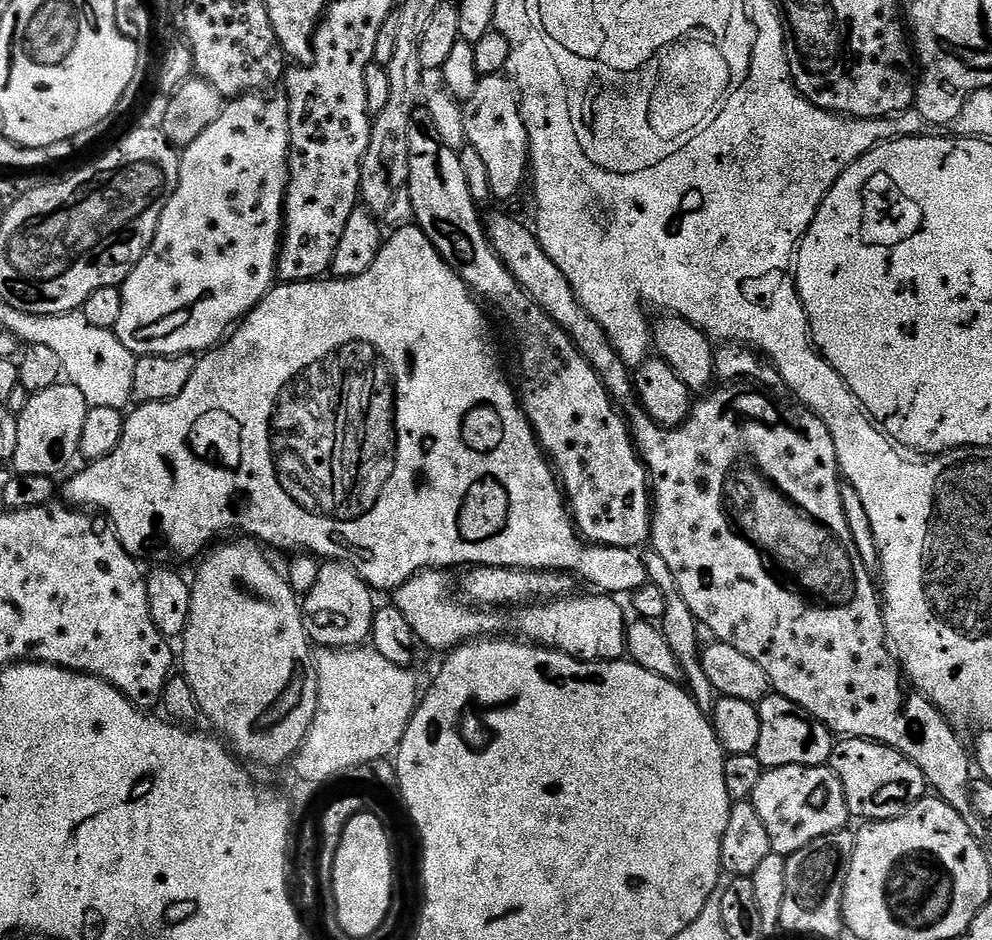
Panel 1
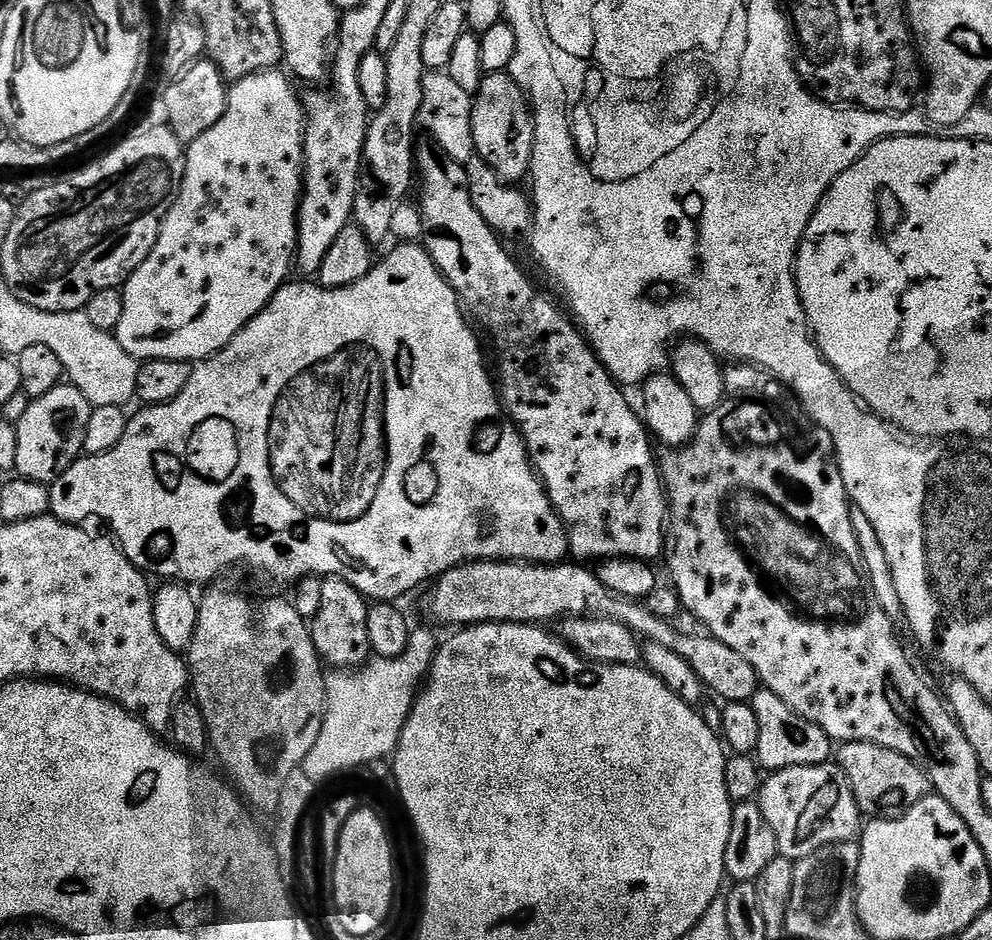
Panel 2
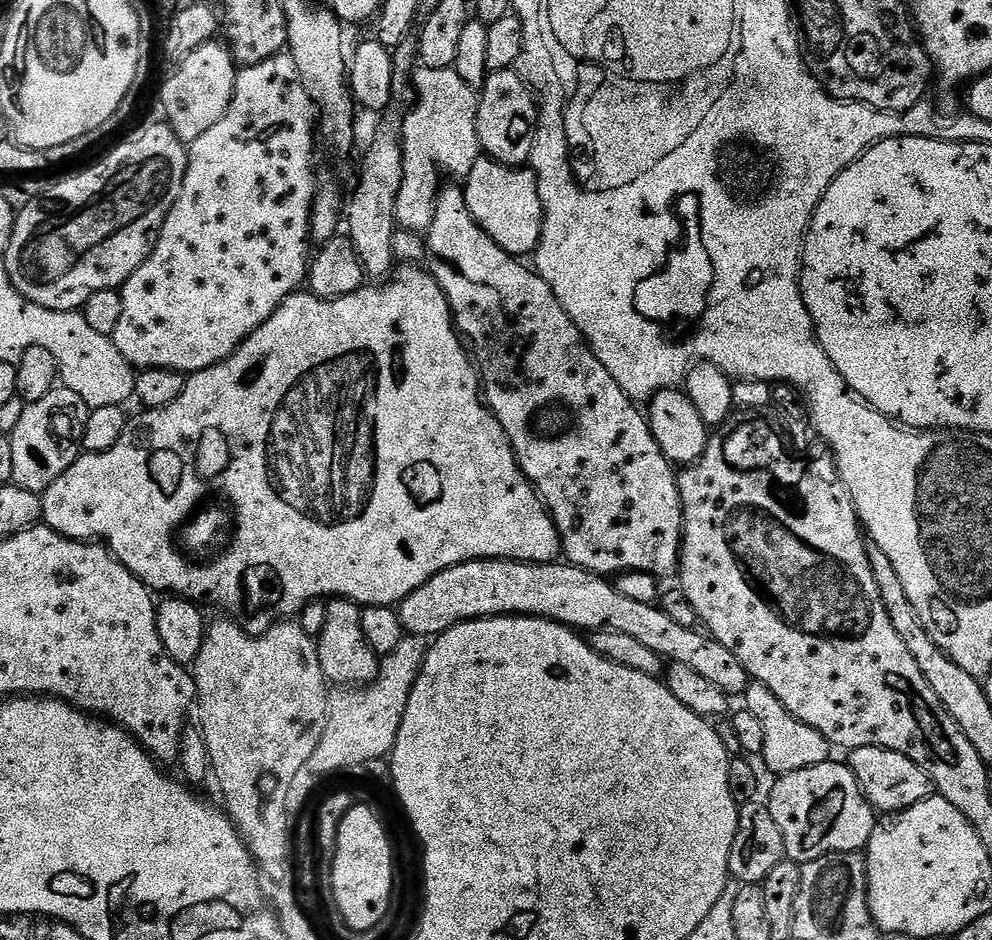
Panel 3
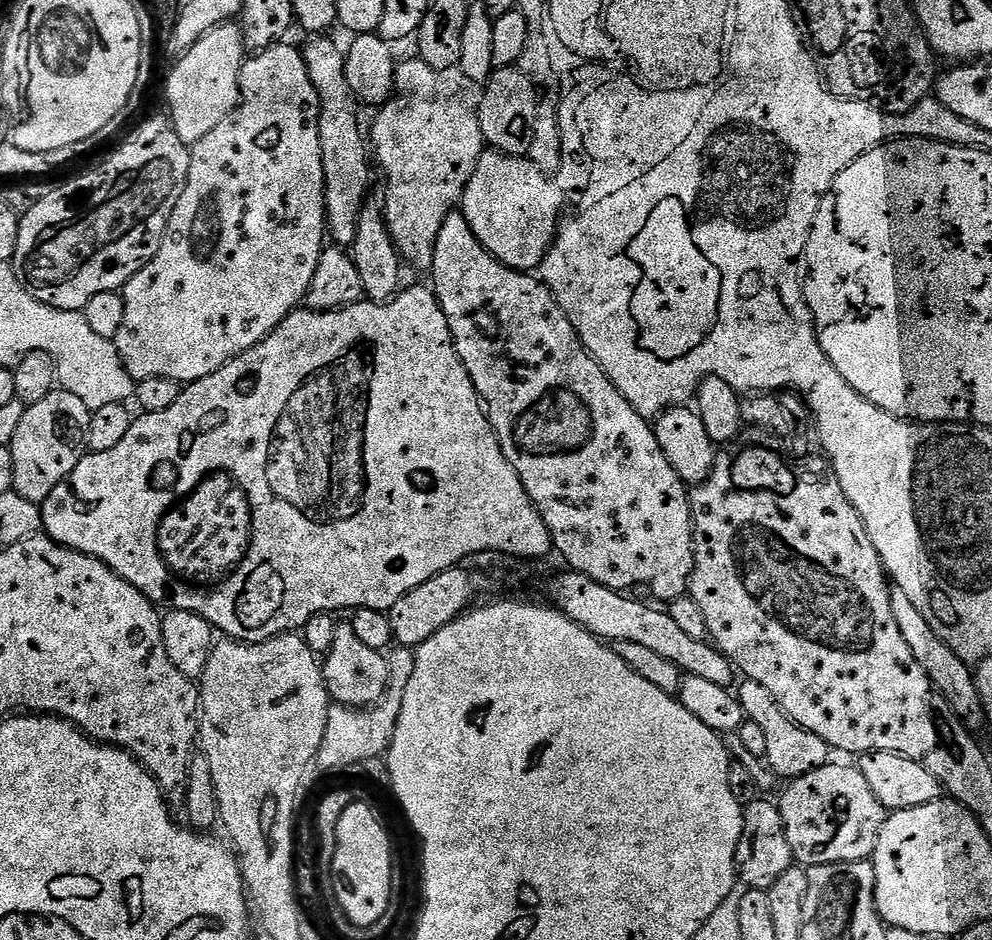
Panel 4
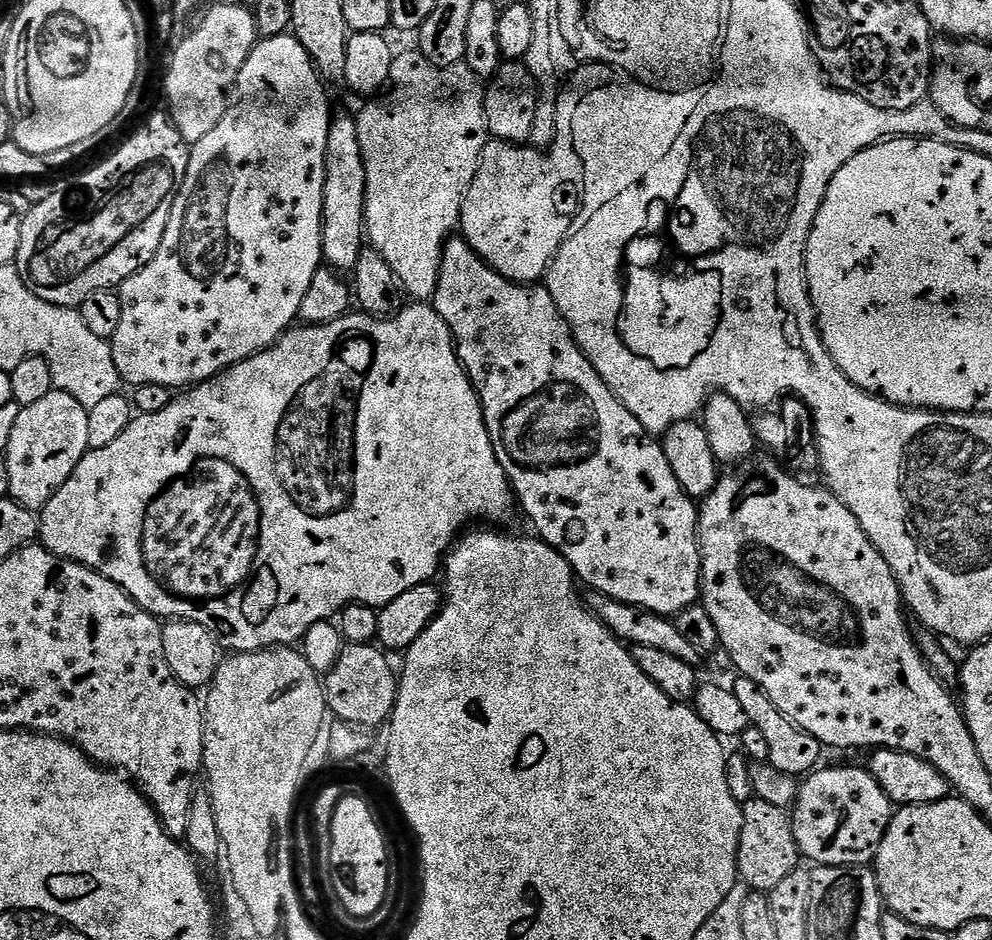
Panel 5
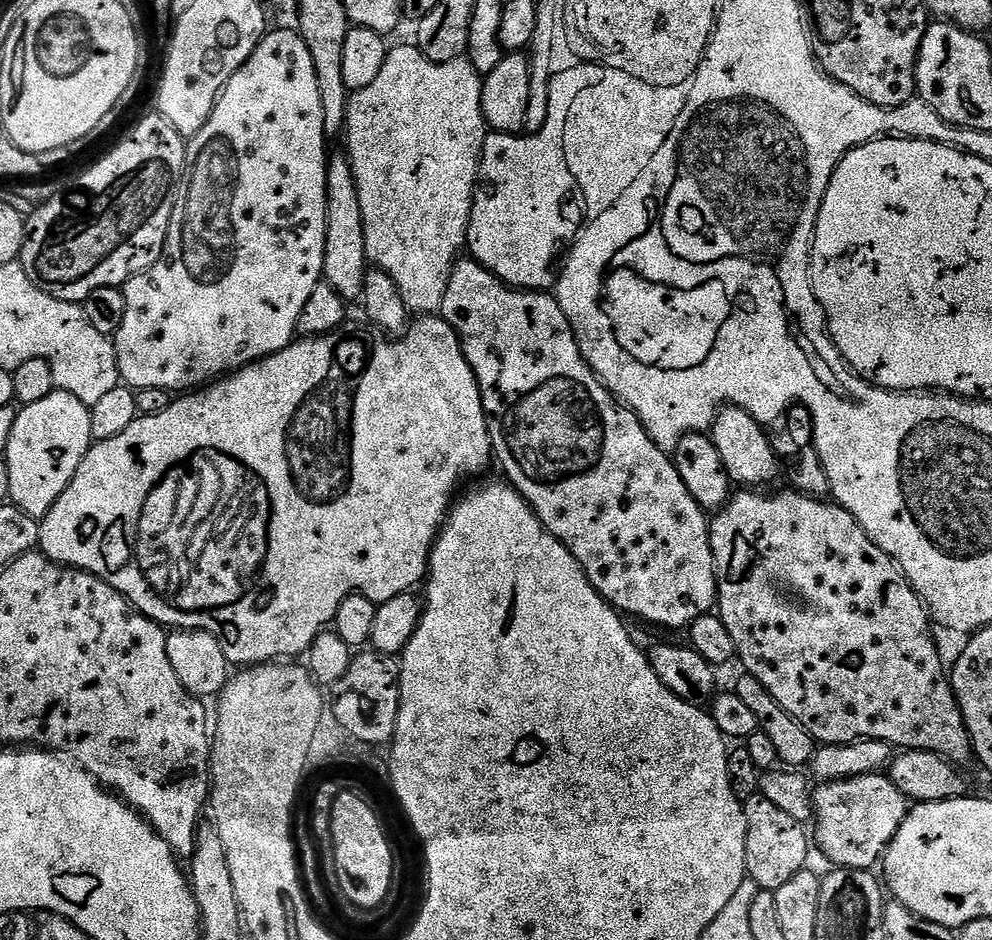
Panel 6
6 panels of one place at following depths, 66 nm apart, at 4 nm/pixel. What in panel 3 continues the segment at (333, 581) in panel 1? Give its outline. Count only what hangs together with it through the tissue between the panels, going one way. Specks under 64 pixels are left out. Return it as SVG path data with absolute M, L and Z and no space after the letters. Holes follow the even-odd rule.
M339 598L329 599L326 605L325 624L315 641L325 681L332 686L371 685L380 672L381 657L376 655L370 642L366 642L366 634L362 634L361 605Z

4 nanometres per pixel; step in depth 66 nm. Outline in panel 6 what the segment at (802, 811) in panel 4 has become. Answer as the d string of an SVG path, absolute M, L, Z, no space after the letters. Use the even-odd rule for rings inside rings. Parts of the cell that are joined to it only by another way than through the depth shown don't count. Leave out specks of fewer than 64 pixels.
M873 774L870 776L852 776L848 780L829 780L821 783L812 793L812 810L814 813L814 825L816 824L816 836L814 832L814 844L817 849L824 852L826 858L832 860L833 865L841 868L862 868L871 869L871 864L879 865L881 863L884 851L888 849L888 844L894 838L894 834L898 834L898 826L902 826L902 822L908 817L908 809L910 801L902 794L902 790L898 790L898 786L894 786L894 782L890 782L887 775Z

